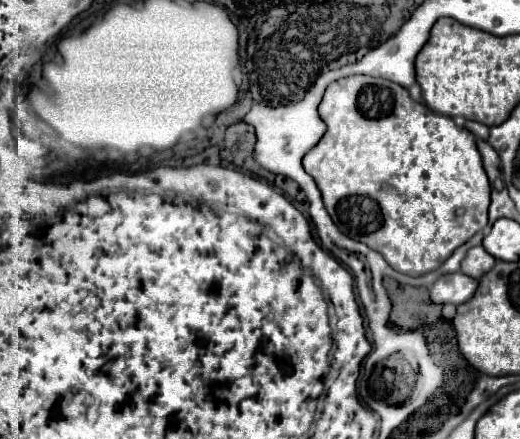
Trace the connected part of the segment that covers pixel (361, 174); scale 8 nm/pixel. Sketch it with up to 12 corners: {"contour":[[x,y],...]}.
{"contour":[[368,75],[304,155],[338,229],[412,277],[488,223],[464,117]]}

